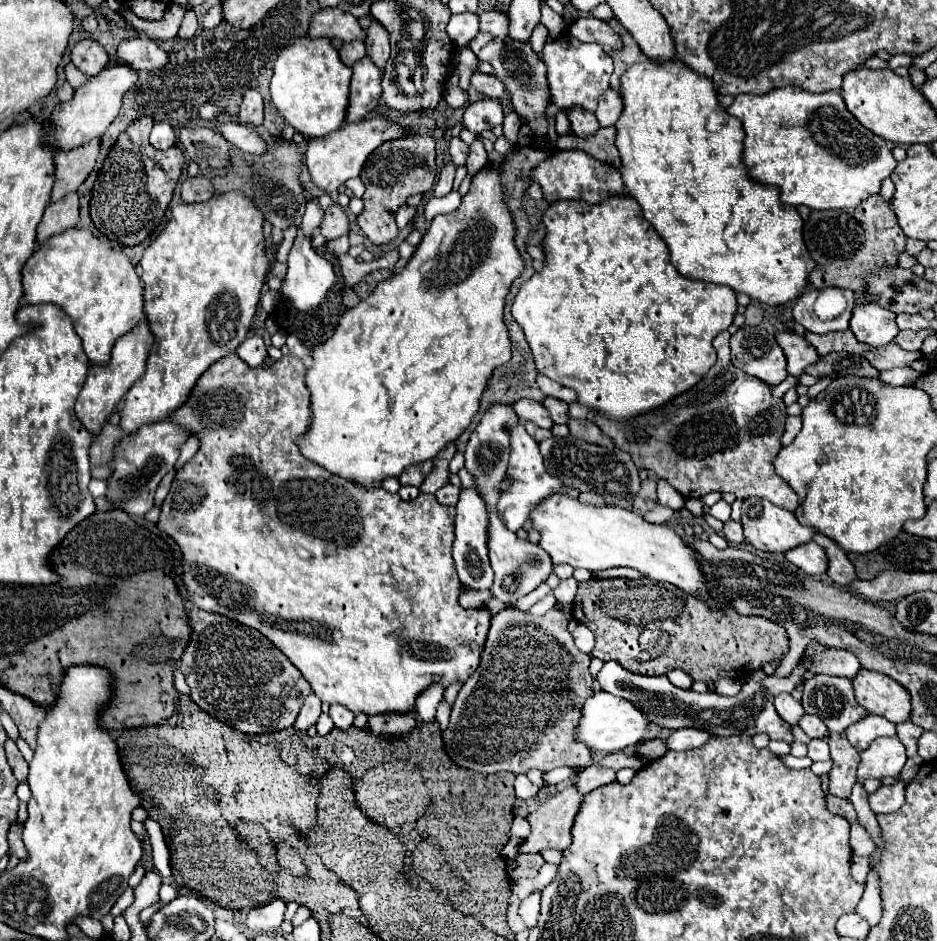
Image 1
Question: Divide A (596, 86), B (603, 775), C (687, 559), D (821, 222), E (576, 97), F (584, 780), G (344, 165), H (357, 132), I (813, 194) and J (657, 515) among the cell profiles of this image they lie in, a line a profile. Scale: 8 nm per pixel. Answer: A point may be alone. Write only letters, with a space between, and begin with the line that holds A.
A E
B F
C
D
G H
I
J

